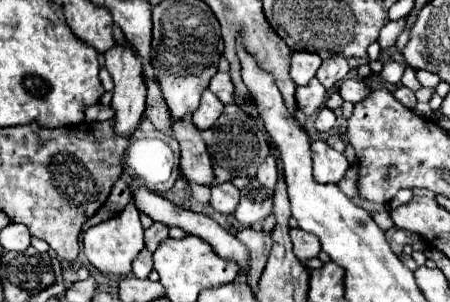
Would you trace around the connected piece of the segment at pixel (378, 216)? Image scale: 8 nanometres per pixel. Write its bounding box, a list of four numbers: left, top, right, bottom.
[371,205,394,232]

